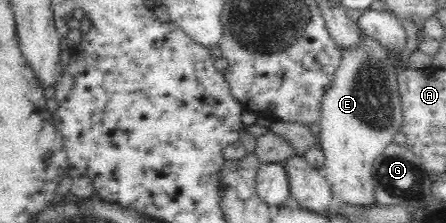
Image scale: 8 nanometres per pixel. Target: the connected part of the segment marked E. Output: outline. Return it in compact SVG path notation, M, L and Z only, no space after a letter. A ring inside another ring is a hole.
M360 29L360 40L352 48L340 47L340 66L332 74L332 82L322 94L320 100L320 116L318 116L319 136L318 145L324 152L325 164L320 168L325 180L332 187L333 199L339 204L356 207L370 207L375 204L375 186L373 185L375 160L382 156L393 138L401 132L403 125L403 106L399 84L397 83L397 69L389 59L388 51L371 36Z

